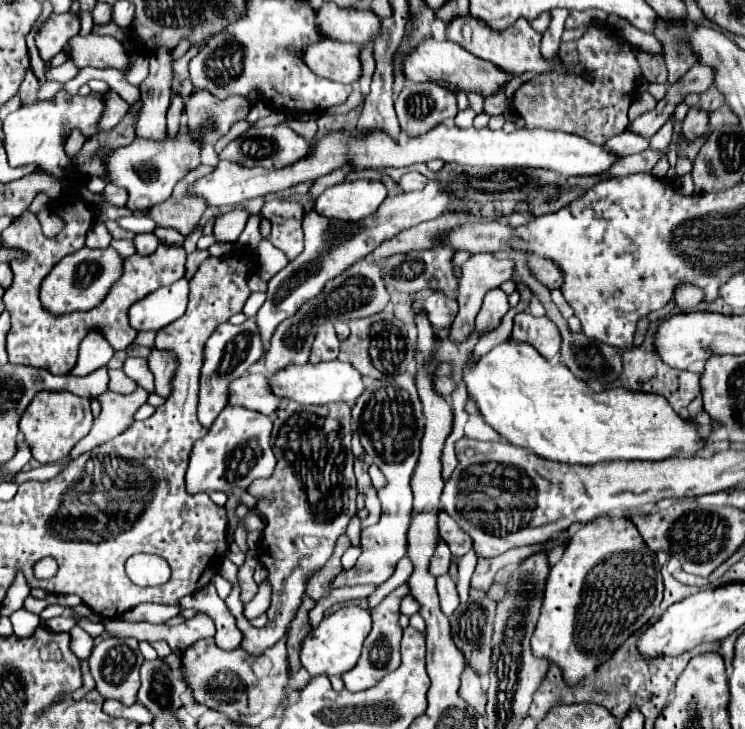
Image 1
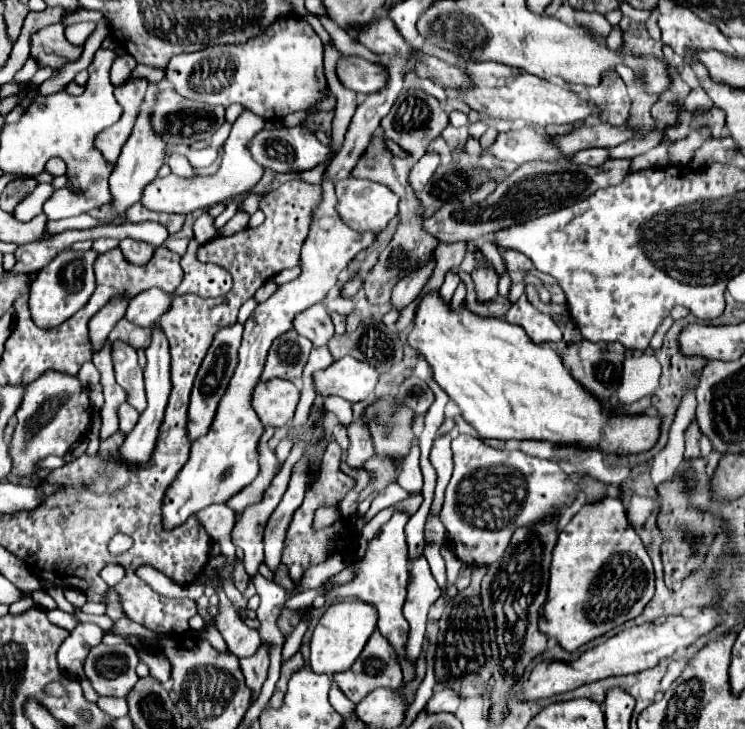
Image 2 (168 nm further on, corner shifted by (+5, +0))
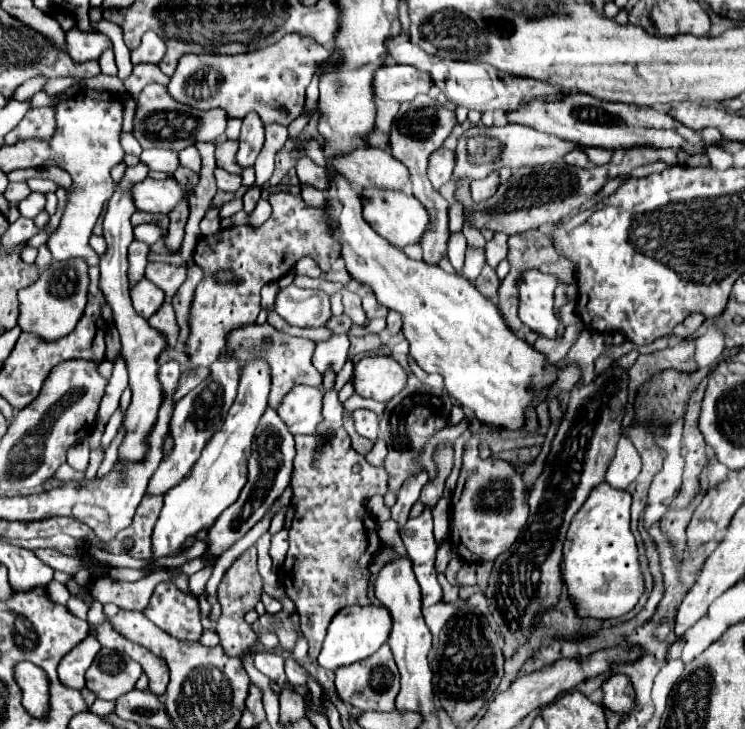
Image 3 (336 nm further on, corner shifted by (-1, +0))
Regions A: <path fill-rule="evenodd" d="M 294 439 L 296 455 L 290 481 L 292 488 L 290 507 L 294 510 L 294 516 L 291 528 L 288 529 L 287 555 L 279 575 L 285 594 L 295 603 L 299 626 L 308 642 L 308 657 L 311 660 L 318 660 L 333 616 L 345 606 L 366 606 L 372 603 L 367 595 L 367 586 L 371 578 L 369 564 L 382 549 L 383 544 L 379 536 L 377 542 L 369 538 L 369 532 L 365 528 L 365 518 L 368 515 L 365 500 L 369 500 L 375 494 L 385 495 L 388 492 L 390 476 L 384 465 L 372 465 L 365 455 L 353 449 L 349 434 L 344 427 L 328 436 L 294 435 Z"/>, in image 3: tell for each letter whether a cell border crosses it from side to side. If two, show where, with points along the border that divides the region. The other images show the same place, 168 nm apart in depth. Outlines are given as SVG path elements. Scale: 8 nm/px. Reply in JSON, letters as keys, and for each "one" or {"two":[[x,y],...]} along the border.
{"A":"one"}

